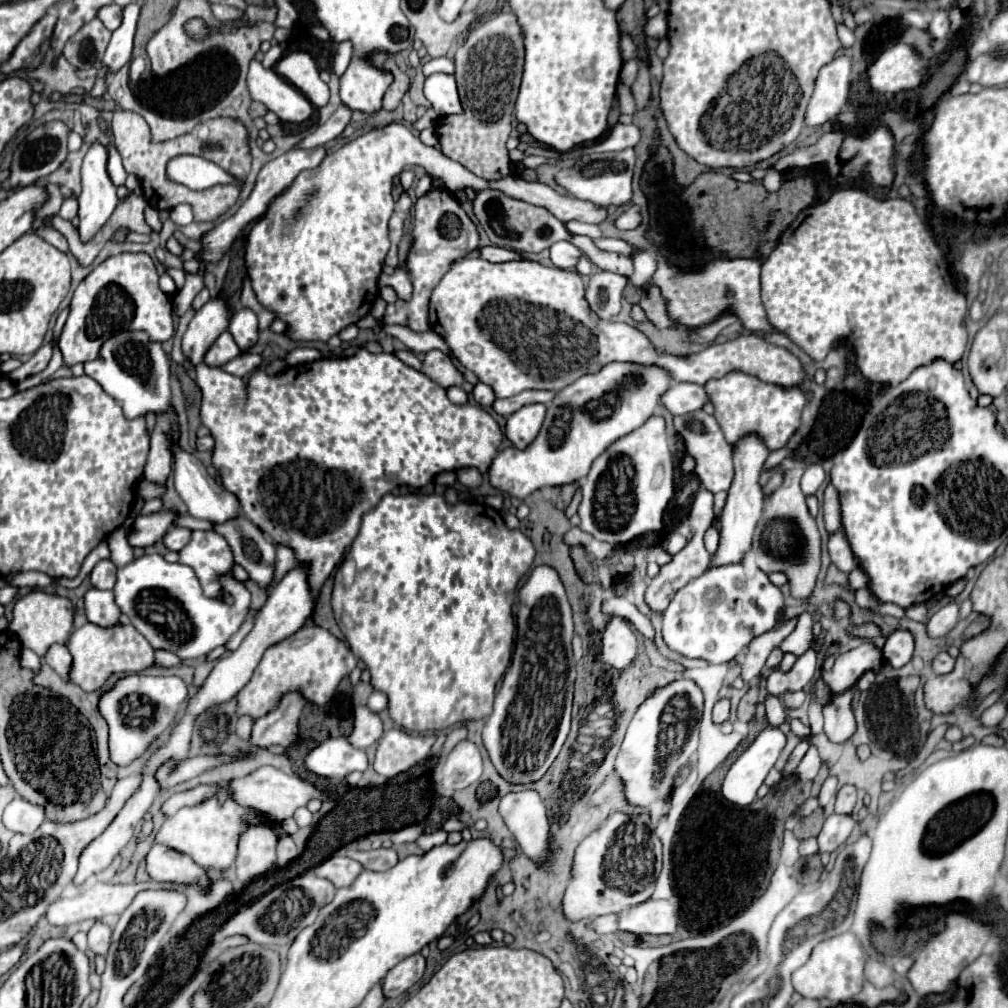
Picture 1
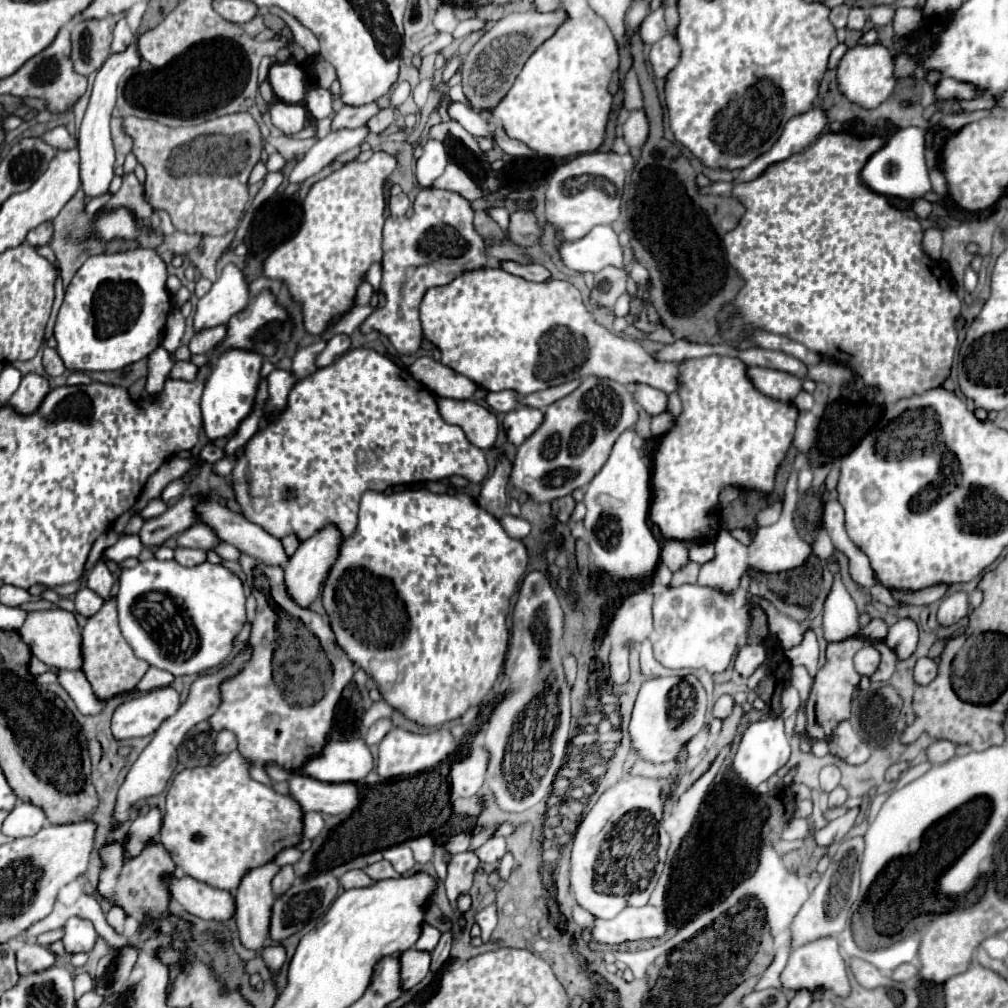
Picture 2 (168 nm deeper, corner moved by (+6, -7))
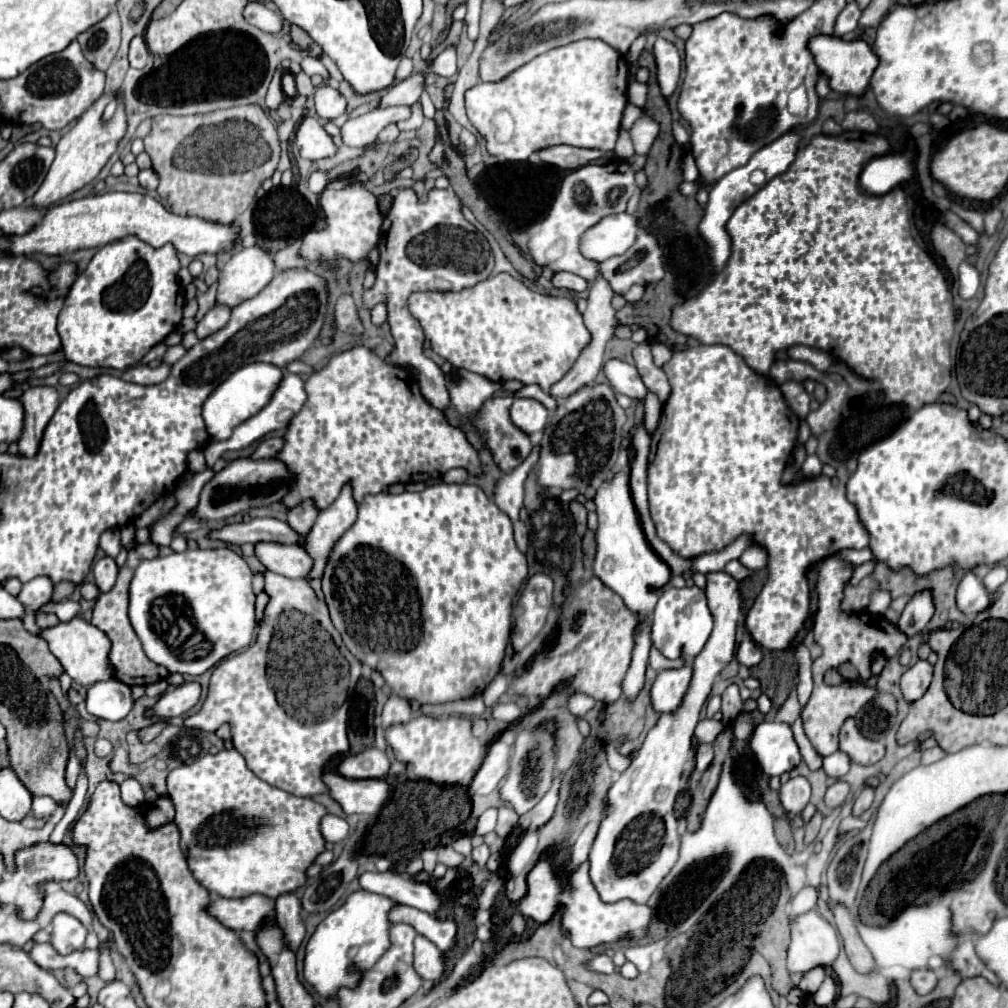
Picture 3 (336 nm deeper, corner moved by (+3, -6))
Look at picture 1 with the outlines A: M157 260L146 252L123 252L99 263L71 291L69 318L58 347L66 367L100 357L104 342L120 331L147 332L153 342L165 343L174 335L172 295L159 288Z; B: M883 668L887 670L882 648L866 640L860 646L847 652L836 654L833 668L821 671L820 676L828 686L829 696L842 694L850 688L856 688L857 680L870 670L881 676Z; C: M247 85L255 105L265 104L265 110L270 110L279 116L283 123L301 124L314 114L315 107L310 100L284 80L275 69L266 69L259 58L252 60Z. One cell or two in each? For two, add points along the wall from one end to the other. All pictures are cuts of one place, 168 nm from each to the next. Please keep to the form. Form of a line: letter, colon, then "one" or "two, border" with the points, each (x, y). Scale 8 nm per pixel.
A: one
B: one
C: one

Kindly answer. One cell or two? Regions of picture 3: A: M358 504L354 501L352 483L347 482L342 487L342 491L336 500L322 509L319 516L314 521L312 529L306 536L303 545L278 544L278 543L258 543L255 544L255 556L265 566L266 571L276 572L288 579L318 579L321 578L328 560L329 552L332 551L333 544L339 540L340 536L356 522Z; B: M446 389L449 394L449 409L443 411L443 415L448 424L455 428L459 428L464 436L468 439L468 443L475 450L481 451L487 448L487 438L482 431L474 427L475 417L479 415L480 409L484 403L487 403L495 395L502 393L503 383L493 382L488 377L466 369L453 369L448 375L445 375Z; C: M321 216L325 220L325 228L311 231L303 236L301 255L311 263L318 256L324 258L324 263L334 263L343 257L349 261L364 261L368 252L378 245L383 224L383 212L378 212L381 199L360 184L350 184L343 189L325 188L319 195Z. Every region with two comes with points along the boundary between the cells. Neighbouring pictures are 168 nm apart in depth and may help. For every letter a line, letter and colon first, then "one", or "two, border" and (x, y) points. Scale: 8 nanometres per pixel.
A: two, border (303, 545), (305, 551), (314, 560), (310, 570), (311, 578)
B: one
C: one

